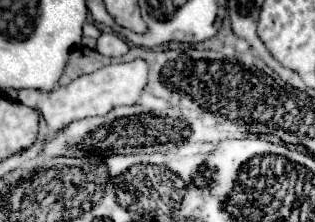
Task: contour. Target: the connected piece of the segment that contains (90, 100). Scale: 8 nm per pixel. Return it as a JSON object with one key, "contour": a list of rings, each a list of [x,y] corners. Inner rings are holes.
{"contour":[[[135,59],[131,63],[115,63],[115,65],[97,69],[89,75],[81,75],[79,79],[71,81],[69,85],[61,85],[47,93],[23,89],[23,91],[19,91],[17,101],[31,109],[39,109],[43,119],[47,121],[49,131],[55,133],[55,131],[63,131],[73,121],[87,119],[87,117],[101,117],[121,105],[135,105],[147,85],[147,69],[149,67],[143,59]]]}

